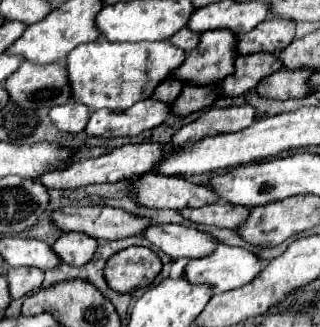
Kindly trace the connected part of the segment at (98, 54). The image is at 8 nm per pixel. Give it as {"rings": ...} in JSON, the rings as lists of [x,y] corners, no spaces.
{"rings":[[[97,40],[77,46],[67,56],[69,80],[73,98],[91,110],[111,108],[125,110],[135,102],[145,100],[153,94],[157,84],[173,74],[183,62],[187,54],[183,48],[165,42],[113,42]]]}

